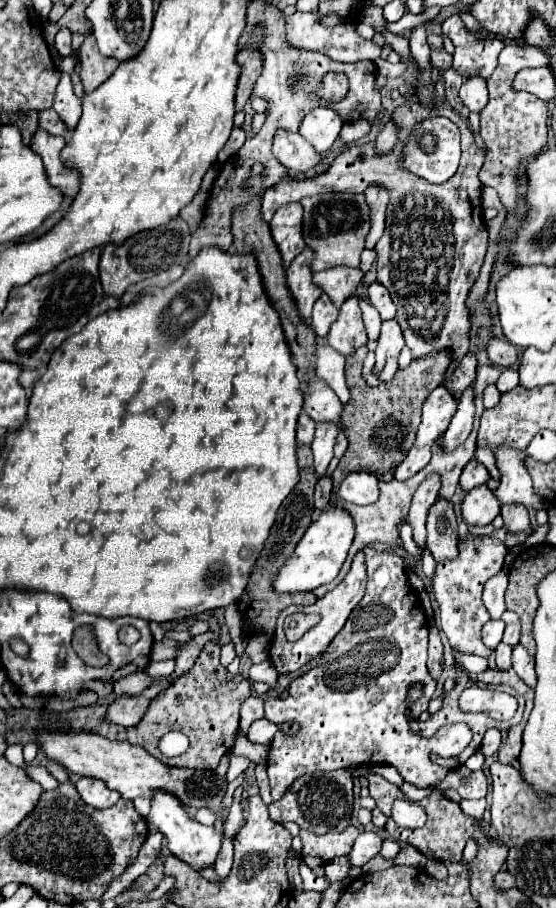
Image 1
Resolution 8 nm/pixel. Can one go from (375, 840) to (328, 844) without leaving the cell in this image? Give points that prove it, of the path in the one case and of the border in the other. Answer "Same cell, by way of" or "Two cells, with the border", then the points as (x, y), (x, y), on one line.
Two cells, with the border (347, 856), (352, 851), (352, 846), (354, 846), (356, 838), (358, 838), (362, 831)

